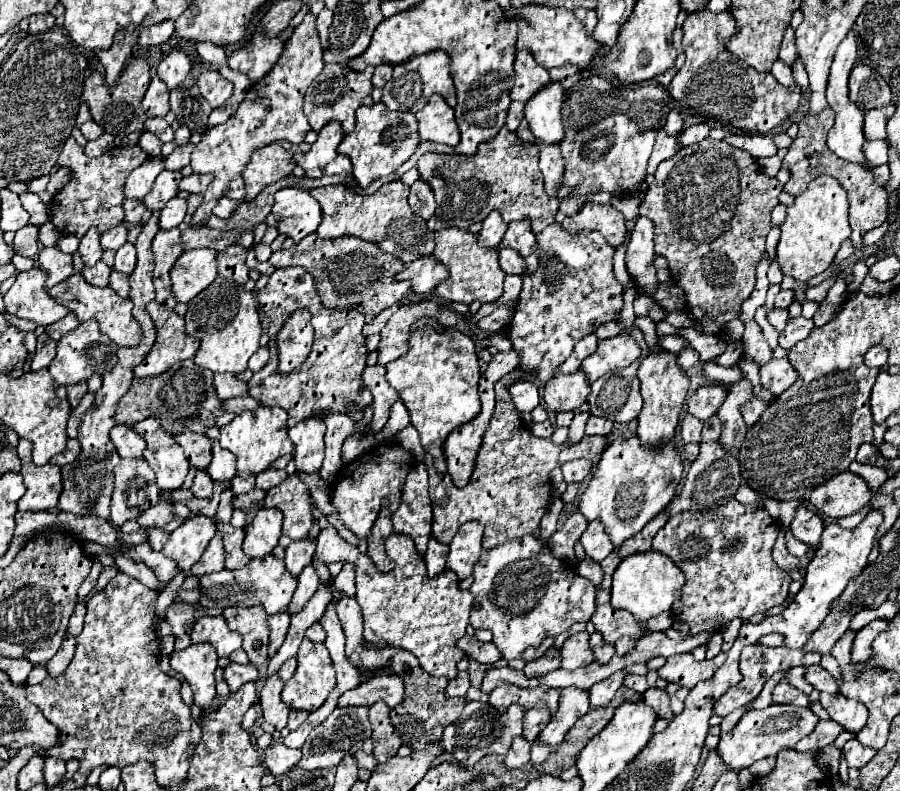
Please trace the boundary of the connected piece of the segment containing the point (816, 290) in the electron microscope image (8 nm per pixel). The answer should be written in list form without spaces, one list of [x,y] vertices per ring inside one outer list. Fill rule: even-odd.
[[[831,276],[831,278],[827,278],[825,282],[821,282],[819,286],[813,286],[813,288],[807,288],[807,292],[805,292],[805,296],[807,296],[807,300],[815,300],[815,302],[823,302],[825,300],[825,296],[827,296],[827,292],[831,286],[833,286],[833,282],[835,282],[835,278],[837,276]]]

